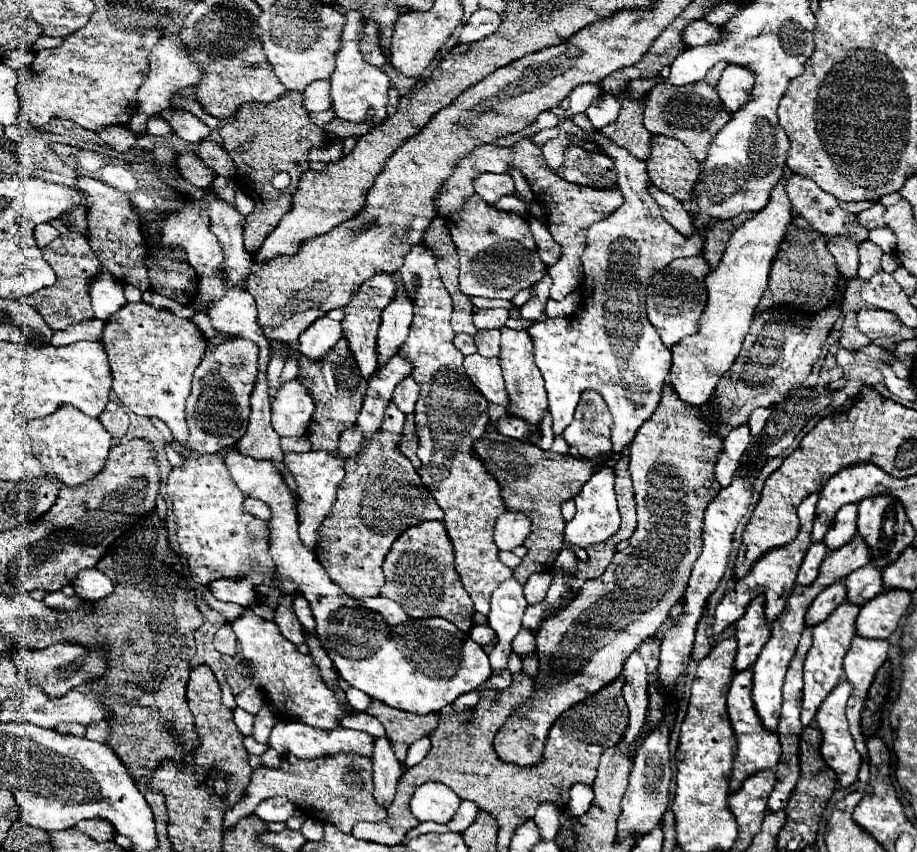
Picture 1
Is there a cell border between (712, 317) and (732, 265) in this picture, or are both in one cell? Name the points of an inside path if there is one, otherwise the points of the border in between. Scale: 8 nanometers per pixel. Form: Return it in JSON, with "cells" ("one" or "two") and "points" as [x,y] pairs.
{"cells":"one","points":[[740,295]]}

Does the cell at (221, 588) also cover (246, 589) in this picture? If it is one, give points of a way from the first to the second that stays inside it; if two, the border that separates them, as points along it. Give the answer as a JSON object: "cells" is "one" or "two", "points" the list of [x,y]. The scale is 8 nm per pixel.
{"cells":"one","points":[[233,587]]}

